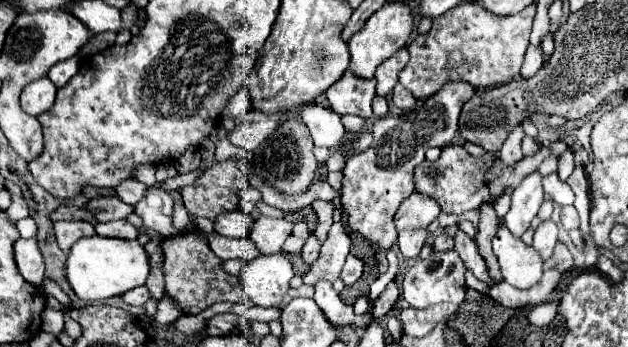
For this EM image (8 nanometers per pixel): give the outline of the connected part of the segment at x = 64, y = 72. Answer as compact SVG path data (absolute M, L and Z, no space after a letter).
M72 56L72 58L56 64L56 66L50 70L48 78L56 84L56 88L62 88L62 86L78 72L78 68L80 68L80 58L78 58L78 56Z

